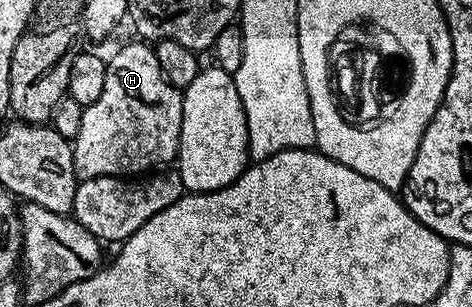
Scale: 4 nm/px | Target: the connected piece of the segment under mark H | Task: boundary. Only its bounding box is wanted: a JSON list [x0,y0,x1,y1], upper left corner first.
[72,42,183,181]

